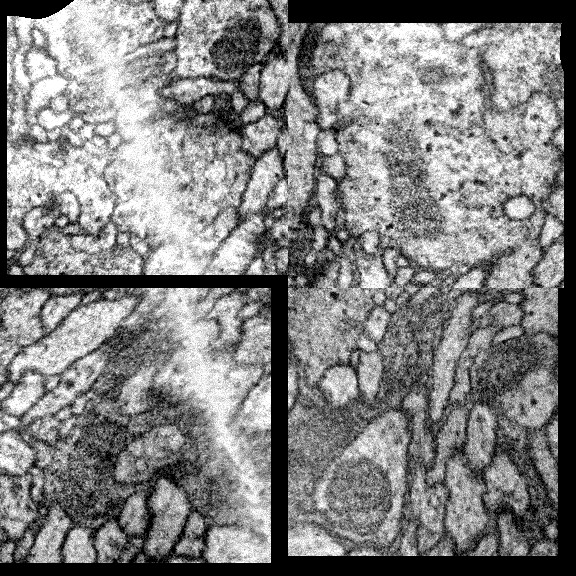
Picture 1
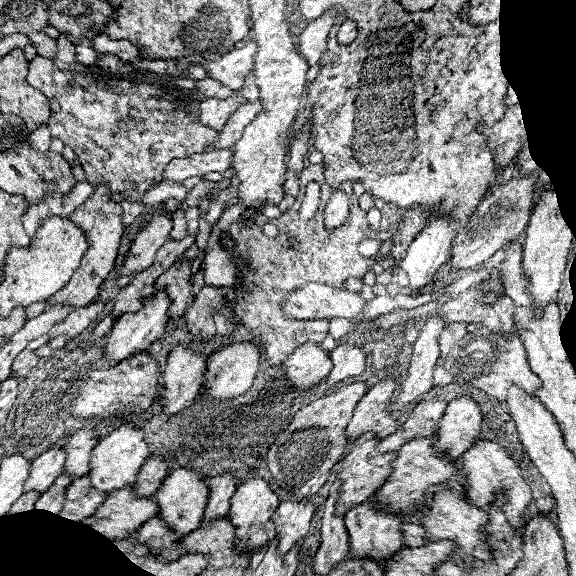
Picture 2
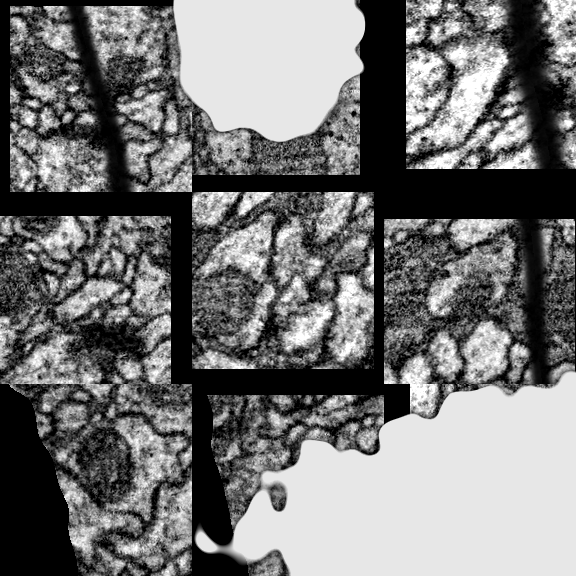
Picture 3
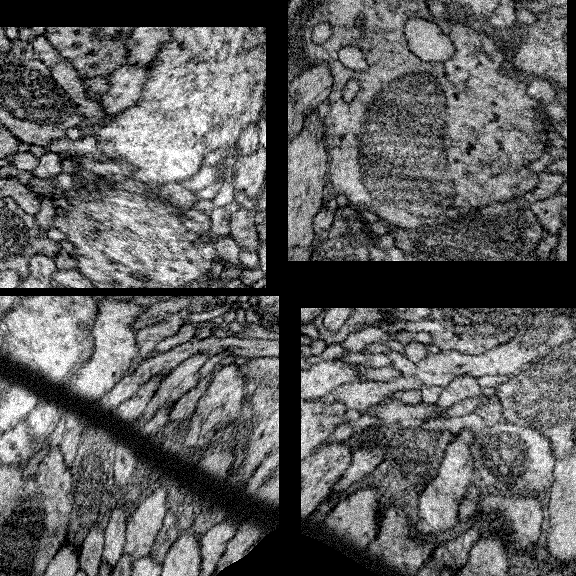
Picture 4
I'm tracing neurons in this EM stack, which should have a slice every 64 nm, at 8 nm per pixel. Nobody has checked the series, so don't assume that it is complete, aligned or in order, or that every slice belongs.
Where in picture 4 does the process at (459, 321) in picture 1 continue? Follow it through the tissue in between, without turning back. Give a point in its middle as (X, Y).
(439, 508)

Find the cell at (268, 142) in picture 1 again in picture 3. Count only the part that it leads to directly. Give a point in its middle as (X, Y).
(135, 154)

